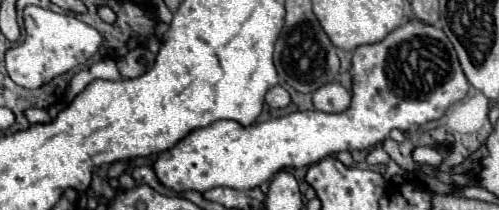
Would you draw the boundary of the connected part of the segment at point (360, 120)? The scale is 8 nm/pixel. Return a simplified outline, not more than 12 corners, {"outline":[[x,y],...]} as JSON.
{"outline":[[441,28],[357,48],[341,114],[195,128],[155,160],[175,192],[257,188],[381,144],[469,90]]}

